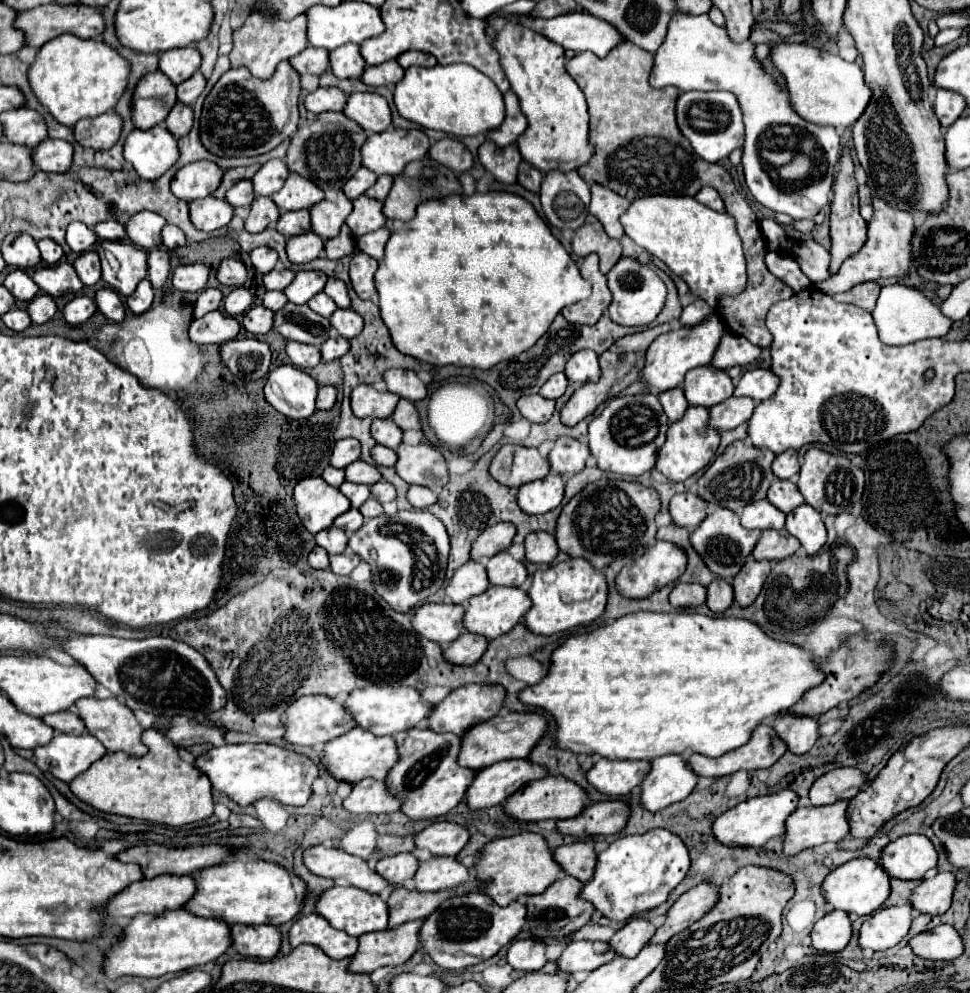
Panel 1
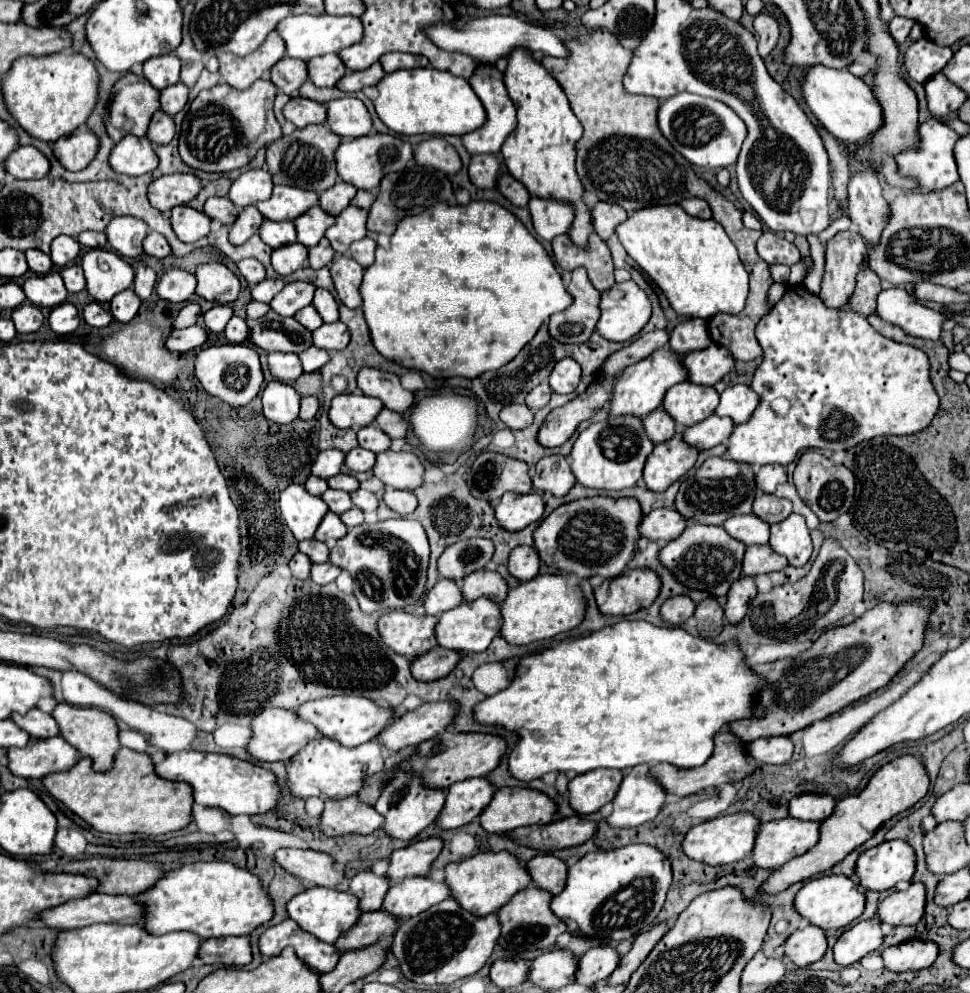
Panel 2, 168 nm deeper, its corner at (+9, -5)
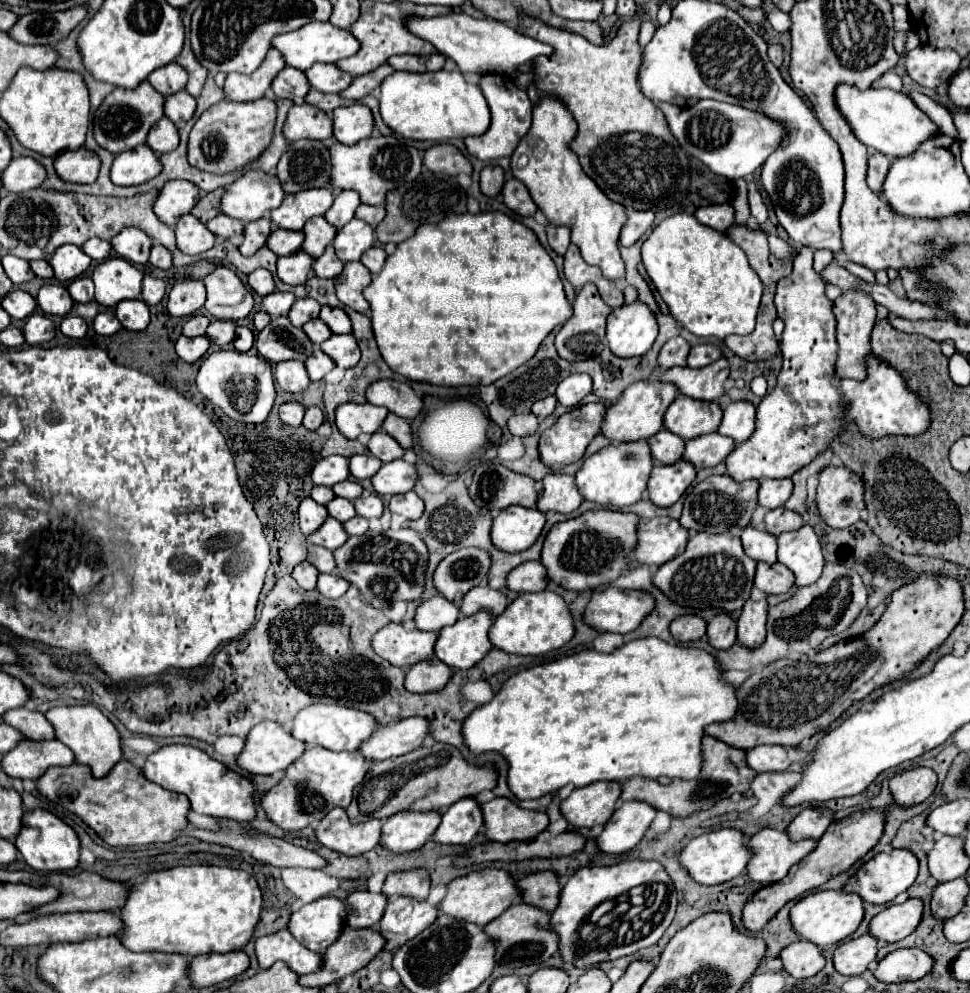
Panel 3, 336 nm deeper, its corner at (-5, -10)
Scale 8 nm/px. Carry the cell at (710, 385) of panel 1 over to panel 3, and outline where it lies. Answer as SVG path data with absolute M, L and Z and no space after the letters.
M678 396L664 414L664 428L680 438L696 438L718 430L722 422L722 406L718 402L690 400L690 396Z

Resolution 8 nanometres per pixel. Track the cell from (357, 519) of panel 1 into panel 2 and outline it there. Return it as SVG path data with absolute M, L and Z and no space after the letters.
M326 513L322 523L318 525L314 537L326 543L326 541L336 541L344 535L346 535L346 527L340 523L340 517L336 513Z

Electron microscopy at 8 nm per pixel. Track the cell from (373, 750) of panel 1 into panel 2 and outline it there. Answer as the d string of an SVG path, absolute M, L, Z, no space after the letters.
M314 739L310 741L302 751L298 751L292 759L286 761L286 785L290 789L290 795L296 799L308 799L308 797L320 797L320 799L344 799L354 795L360 789L364 767L372 775L376 771L382 771L384 759L382 759L382 747L376 741L362 743L358 747L340 747L340 743L332 743L332 739Z

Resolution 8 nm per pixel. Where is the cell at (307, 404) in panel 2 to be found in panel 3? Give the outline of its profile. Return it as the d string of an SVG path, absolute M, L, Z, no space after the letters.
M316 406L306 408L306 416L304 416L304 422L302 422L302 424L304 424L308 430L316 430L322 422L324 422L324 414L322 414L320 408L316 408Z

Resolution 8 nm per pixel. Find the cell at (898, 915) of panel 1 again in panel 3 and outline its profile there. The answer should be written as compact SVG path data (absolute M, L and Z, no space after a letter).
M872 934L846 940L834 950L834 966L844 976L862 974L870 962L876 960L878 940Z

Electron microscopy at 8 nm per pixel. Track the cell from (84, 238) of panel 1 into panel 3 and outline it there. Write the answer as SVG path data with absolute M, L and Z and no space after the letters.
M64 244L54 252L50 264L54 268L56 280L70 282L88 270L88 266L92 264L92 258L86 256L86 252L82 252L80 246Z

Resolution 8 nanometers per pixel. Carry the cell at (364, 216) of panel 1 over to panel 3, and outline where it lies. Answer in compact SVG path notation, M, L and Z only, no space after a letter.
M352 218L344 228L340 228L332 242L342 262L360 260L364 250L368 250L372 244L374 244L374 228L358 218Z

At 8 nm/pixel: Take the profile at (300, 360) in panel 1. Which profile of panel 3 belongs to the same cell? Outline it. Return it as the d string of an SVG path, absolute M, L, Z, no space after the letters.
M286 360L282 364L276 364L276 382L286 392L292 392L292 394L304 392L310 386L310 378L304 362Z

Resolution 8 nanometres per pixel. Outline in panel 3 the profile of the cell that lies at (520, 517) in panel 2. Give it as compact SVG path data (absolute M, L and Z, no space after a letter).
M504 508L492 526L492 542L506 552L530 548L546 524L546 514L536 508Z

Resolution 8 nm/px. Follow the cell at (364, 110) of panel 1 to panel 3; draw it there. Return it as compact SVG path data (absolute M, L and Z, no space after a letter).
M364 104L336 108L332 120L334 120L334 138L342 144L356 144L358 140L372 136L374 130L372 112Z

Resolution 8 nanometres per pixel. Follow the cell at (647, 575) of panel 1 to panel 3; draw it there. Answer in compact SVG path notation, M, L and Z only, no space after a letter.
M608 586L602 592L594 592L584 620L588 626L592 626L598 632L616 632L616 634L626 634L632 632L640 626L640 622L650 616L650 612L654 610L654 596L650 592L642 592L642 590L618 590L614 586Z

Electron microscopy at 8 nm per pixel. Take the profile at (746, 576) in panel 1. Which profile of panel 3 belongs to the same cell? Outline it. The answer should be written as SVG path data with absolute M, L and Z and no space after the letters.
M766 598L762 600L746 600L742 606L742 612L738 616L738 640L748 646L756 648L764 642L766 638L766 612L768 612L768 602Z

